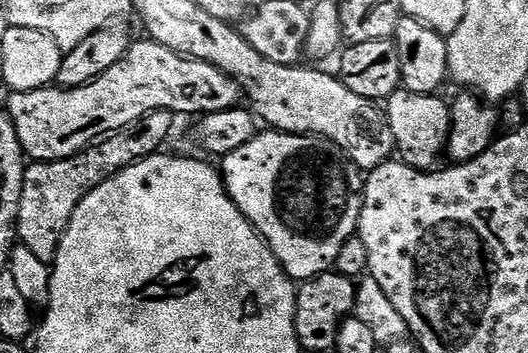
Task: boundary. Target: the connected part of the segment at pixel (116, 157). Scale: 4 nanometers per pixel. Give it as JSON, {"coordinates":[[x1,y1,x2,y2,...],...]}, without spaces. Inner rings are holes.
{"coordinates":[[155,110,143,119,136,134,136,126,127,126,116,133,107,135,80,150,74,156,54,160,53,162,32,162,25,169,22,184,22,200,16,221,19,245,30,248,42,264,51,267,58,256,58,248,78,204,94,188,98,188,115,174,120,174,128,166,133,166,151,154,161,153,165,149,164,141,172,130,174,115,170,110]]}

